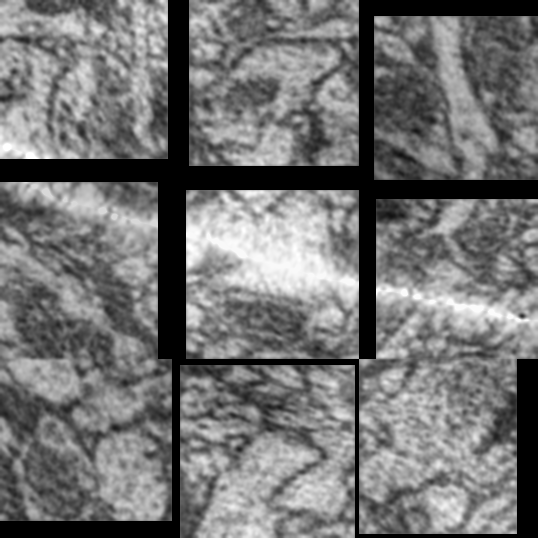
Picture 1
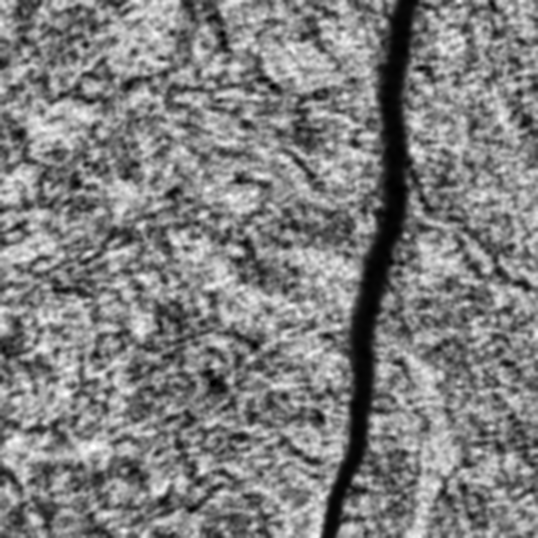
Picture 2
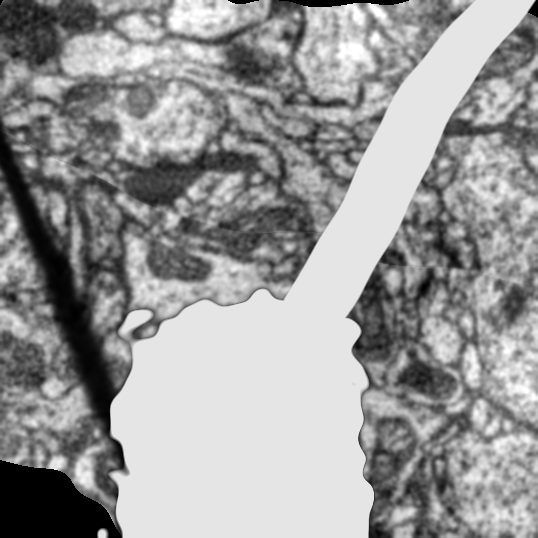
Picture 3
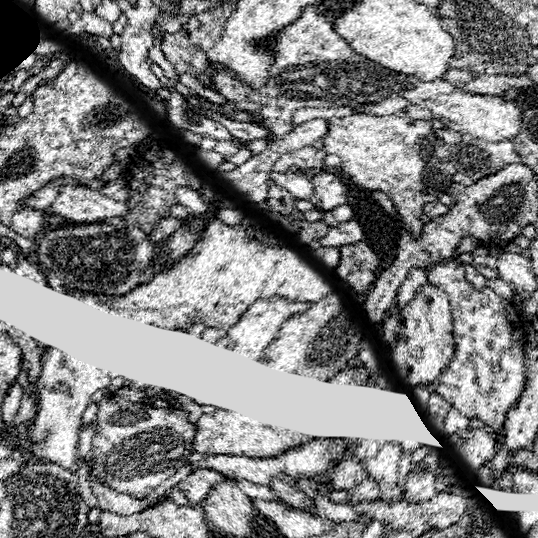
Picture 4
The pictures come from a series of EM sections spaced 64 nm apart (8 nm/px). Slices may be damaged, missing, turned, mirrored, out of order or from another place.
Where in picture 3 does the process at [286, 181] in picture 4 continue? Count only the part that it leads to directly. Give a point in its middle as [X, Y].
[232, 185]

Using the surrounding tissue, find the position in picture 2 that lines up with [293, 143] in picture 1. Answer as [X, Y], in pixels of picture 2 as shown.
[345, 374]

